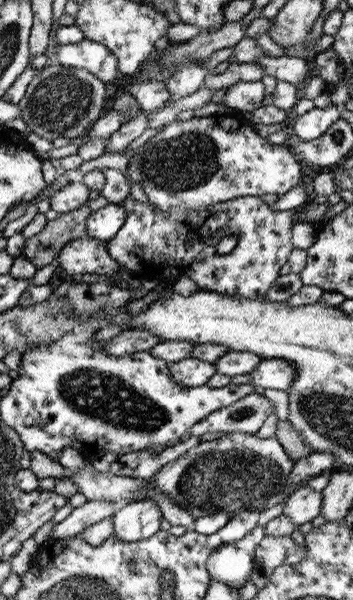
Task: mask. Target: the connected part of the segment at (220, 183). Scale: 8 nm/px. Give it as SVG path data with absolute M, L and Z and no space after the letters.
M230 114L225 116L210 115L202 118L192 117L182 121L174 120L170 124L163 126L155 135L133 150L133 155L128 159L127 174L125 176L132 182L138 182L151 204L158 207L161 211L166 211L168 214L185 214L186 211L191 211L192 209L203 209L213 204L223 203L243 196L260 197L262 194L270 194L276 197L282 195L301 181L301 170L300 163L293 157L289 145L269 144L265 138L261 138L256 133L250 123L242 118L237 119L236 115Z

